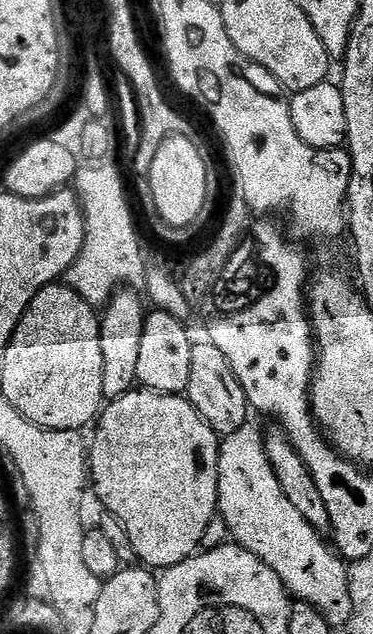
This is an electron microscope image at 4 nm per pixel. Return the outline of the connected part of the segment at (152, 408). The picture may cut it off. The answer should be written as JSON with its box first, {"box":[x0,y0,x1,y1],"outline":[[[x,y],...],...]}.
{"box":[90,391,221,571],"outline":[[[151,391],[123,393],[109,400],[95,422],[95,429],[92,441],[90,437],[91,488],[96,488],[97,499],[124,528],[133,551],[145,561],[141,562],[163,571],[193,556],[205,544],[204,535],[218,513],[216,468],[221,438],[200,418],[187,396]]]}

